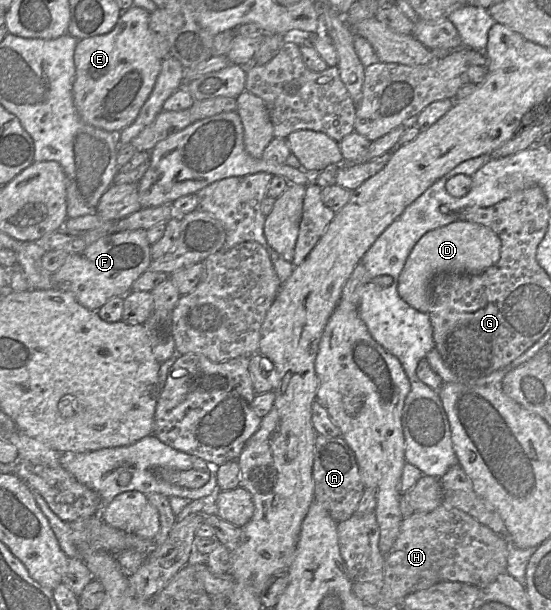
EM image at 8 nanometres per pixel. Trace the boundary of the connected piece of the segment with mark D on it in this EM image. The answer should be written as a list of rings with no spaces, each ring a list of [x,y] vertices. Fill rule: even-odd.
[[[455,221],[425,233],[411,250],[398,278],[398,294],[409,306],[429,313],[429,285],[441,273],[477,274],[500,259],[501,240],[490,228],[469,221]]]

